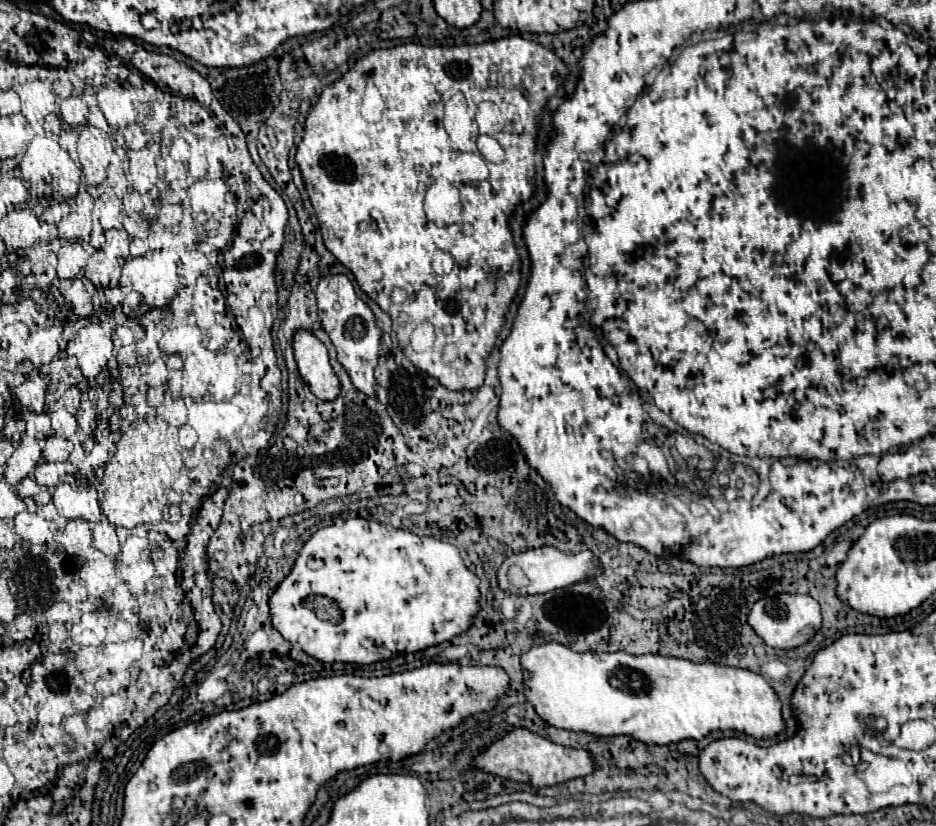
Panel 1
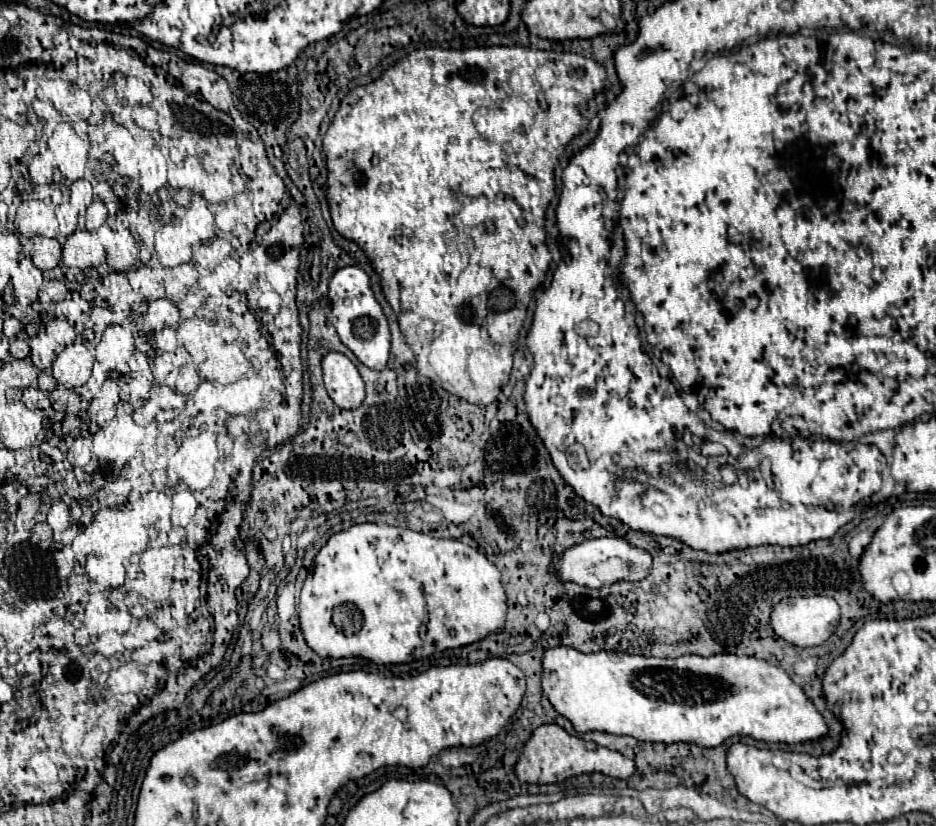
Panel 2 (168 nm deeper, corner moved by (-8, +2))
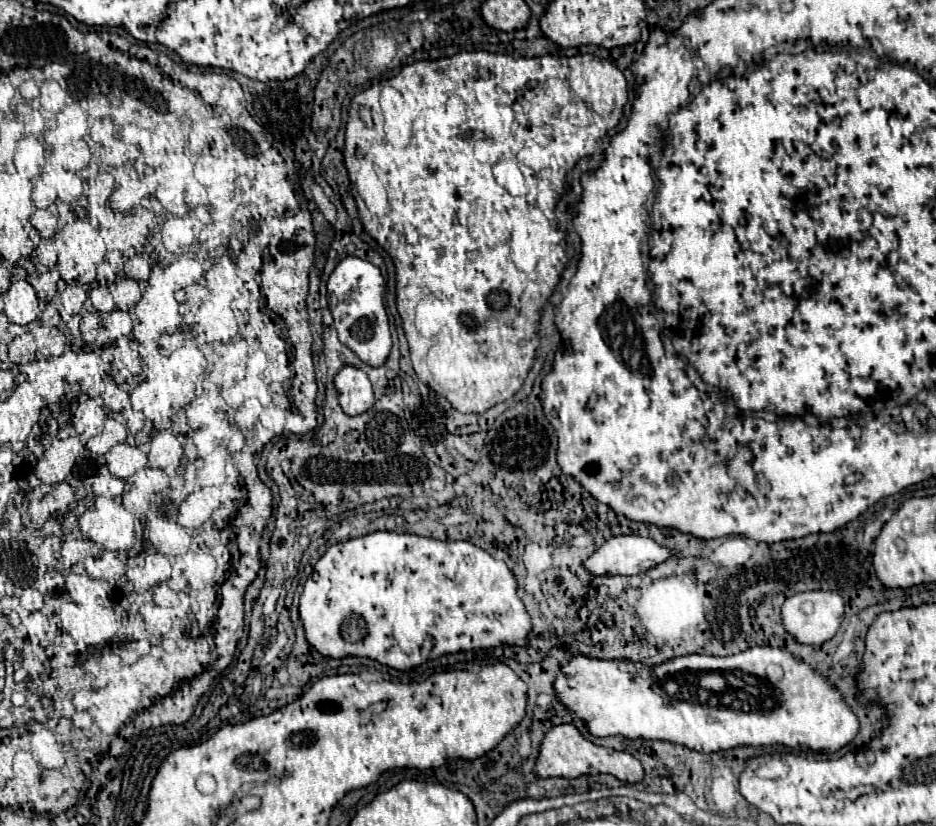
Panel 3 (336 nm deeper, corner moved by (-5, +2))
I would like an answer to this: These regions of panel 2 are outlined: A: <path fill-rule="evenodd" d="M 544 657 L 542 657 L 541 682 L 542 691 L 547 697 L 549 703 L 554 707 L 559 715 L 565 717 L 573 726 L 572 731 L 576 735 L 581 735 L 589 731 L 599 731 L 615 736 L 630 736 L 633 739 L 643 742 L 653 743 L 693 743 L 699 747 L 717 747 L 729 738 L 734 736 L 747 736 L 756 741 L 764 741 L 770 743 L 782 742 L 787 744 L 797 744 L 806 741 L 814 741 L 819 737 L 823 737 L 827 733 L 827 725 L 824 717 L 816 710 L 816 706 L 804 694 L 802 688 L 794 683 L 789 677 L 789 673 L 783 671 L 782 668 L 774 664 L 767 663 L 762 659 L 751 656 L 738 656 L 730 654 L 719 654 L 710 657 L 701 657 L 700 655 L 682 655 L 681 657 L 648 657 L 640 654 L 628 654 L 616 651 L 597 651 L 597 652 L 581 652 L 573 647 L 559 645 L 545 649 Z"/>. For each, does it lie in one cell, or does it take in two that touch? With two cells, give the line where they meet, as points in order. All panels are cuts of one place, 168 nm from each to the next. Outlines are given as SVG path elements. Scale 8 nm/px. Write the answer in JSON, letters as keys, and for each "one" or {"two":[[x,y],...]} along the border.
{"A":"one"}

